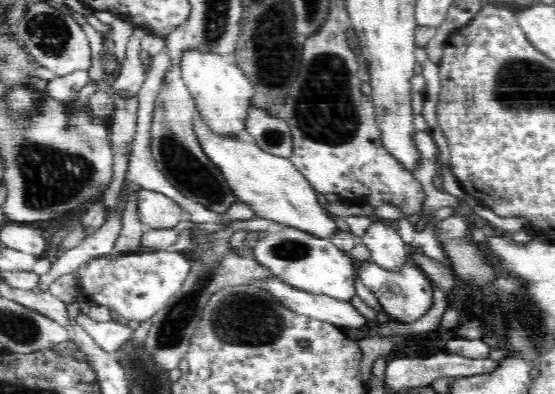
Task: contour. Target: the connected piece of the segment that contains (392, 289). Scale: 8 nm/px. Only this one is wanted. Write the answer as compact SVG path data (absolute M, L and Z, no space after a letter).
M407 259L400 270L387 270L381 268L373 260L364 261L355 275L377 297L383 311L397 321L405 323L417 321L433 305L433 291L436 286L411 259Z

